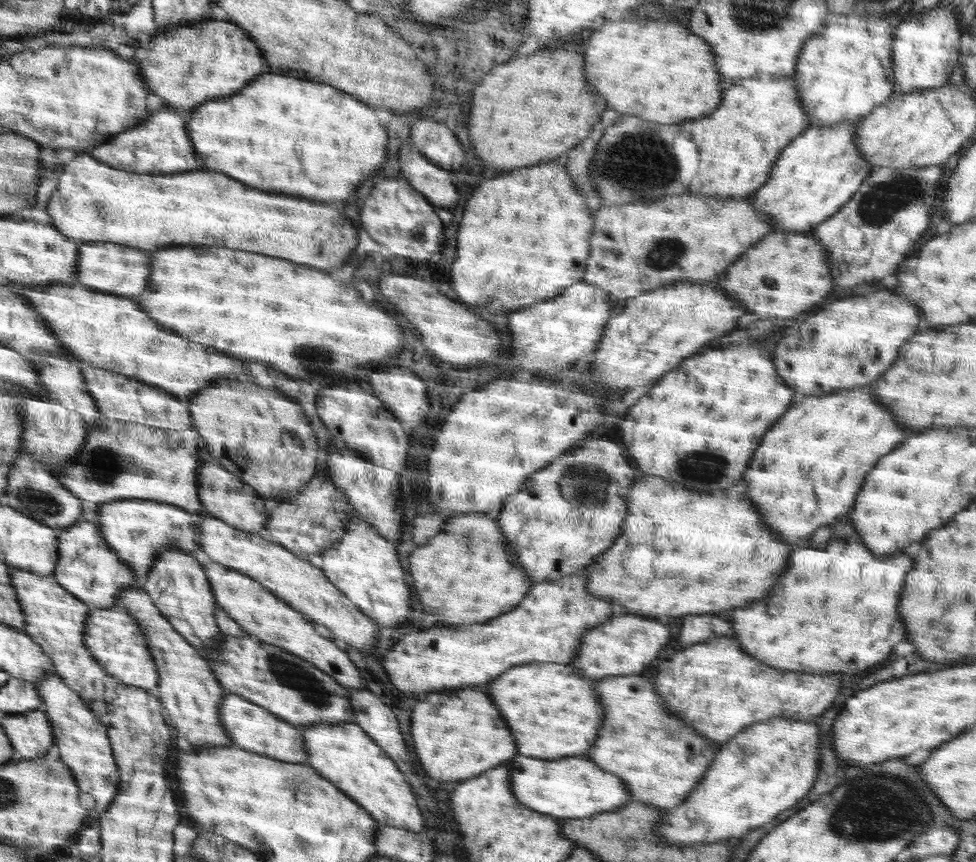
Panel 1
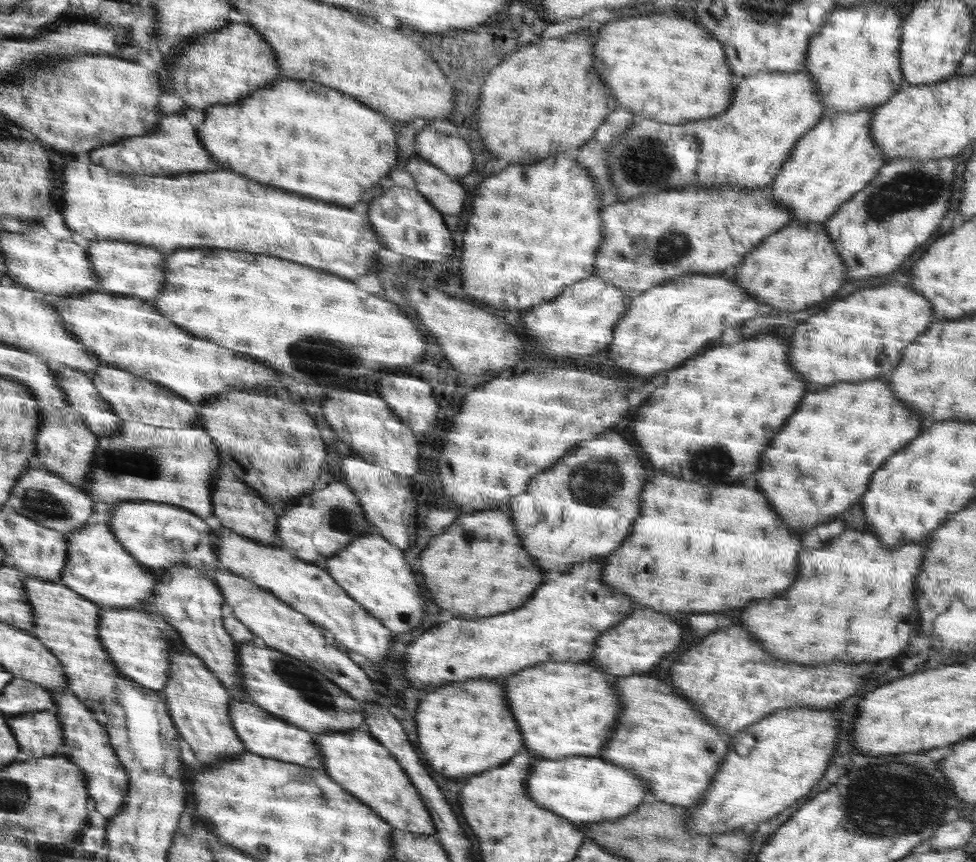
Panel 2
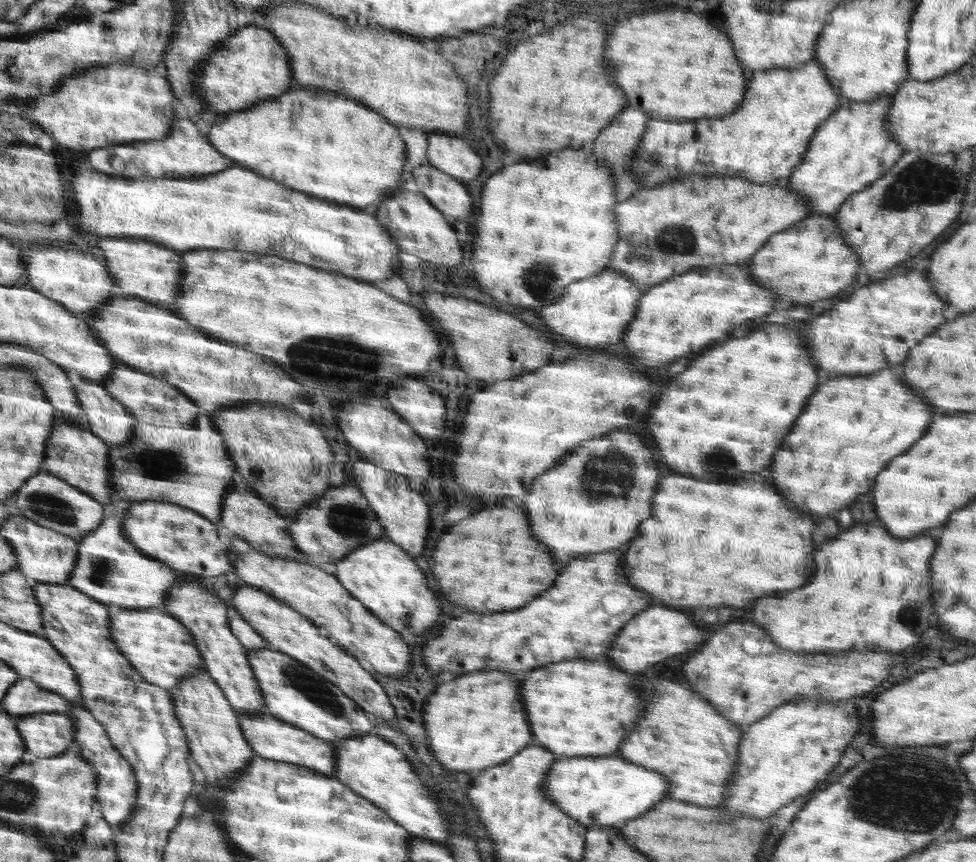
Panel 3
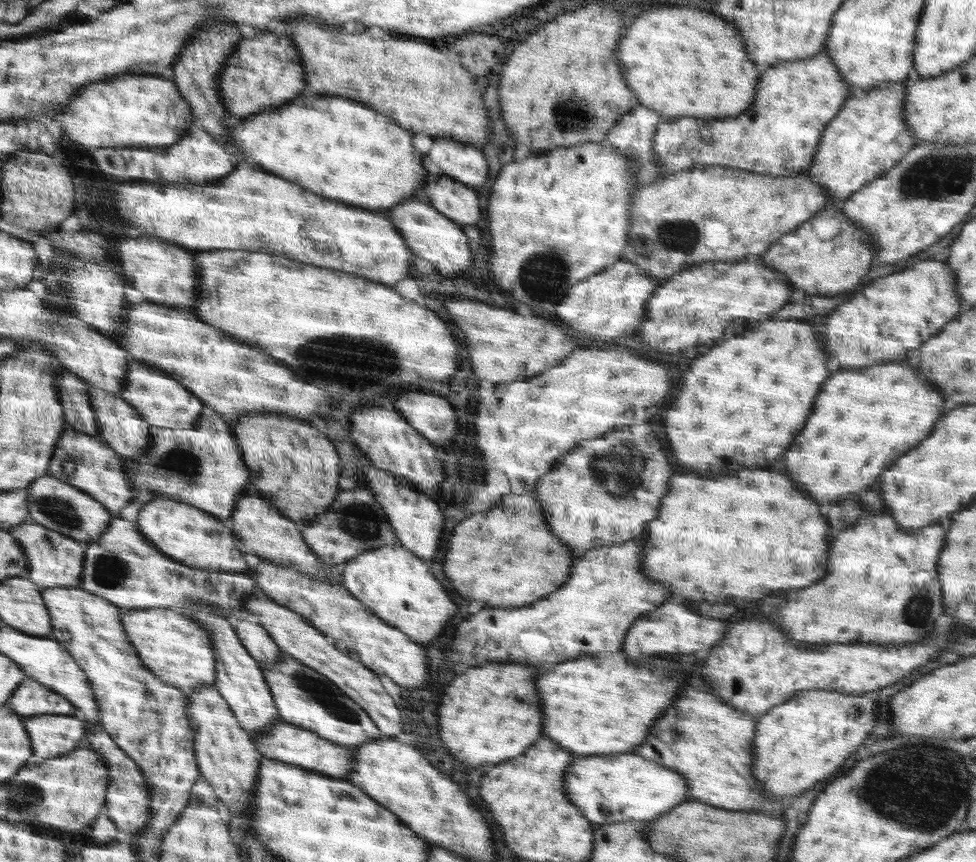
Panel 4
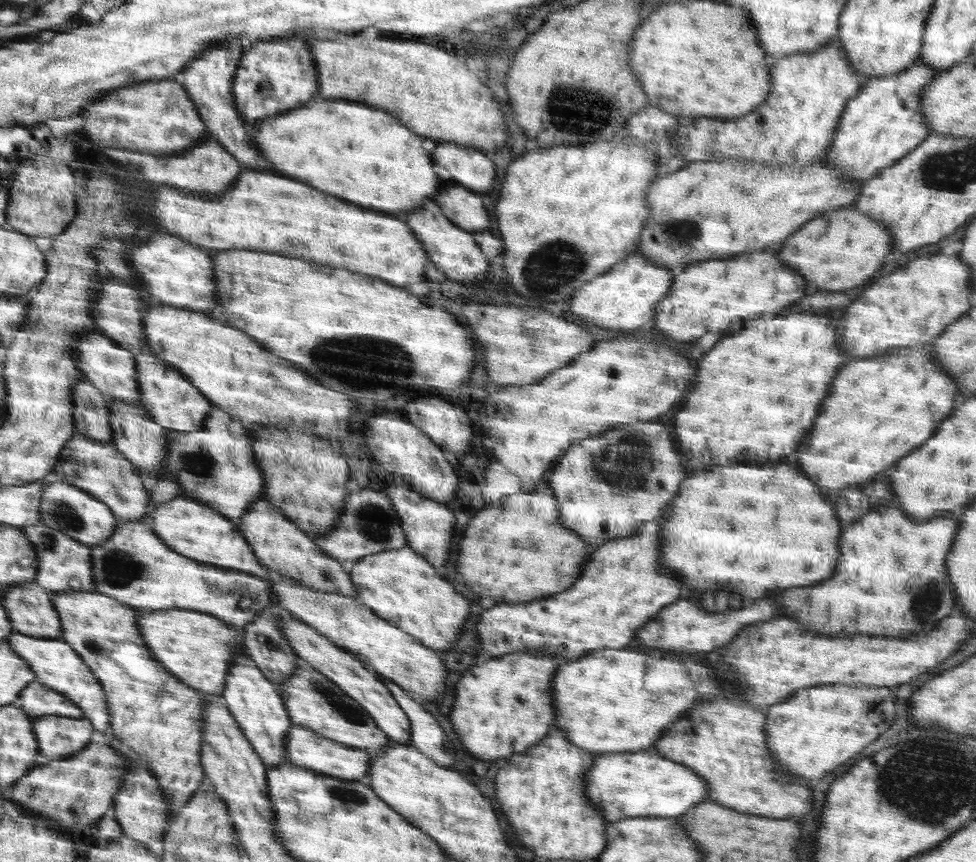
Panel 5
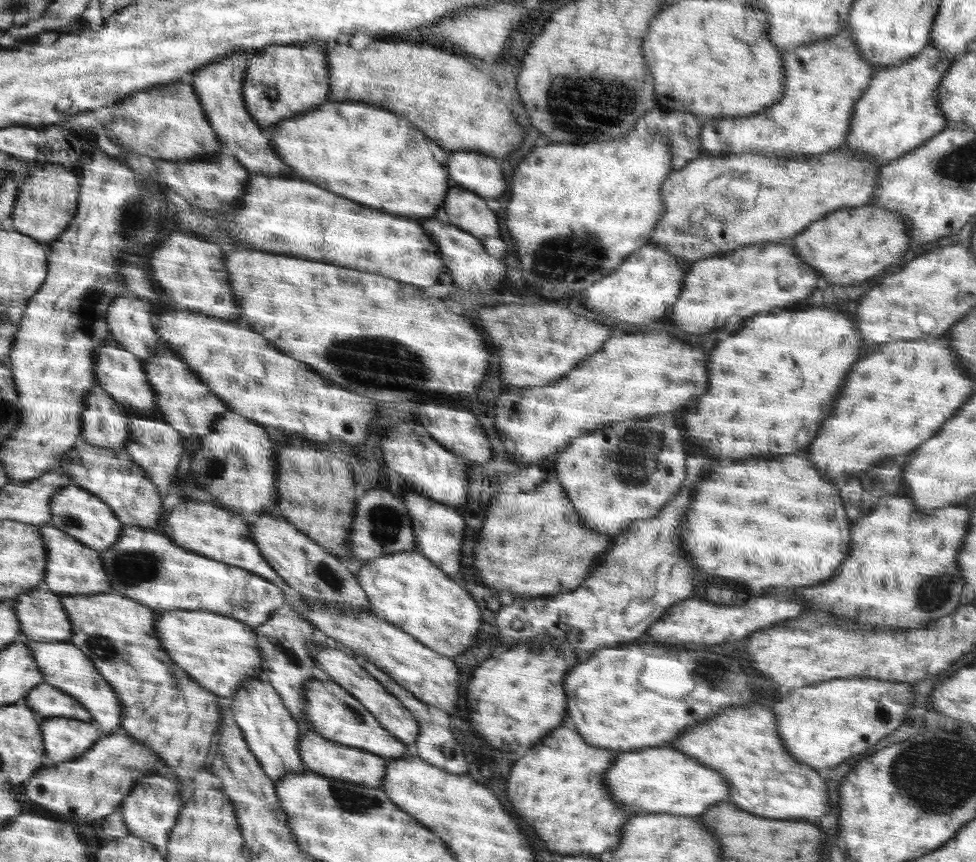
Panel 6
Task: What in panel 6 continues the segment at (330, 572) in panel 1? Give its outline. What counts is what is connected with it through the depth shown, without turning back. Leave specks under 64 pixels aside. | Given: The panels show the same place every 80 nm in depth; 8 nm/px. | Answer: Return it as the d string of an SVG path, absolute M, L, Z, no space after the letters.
M404 551L363 562L356 579L369 597L371 609L382 619L452 658L464 652L479 637L480 610L476 602L441 567L422 553Z

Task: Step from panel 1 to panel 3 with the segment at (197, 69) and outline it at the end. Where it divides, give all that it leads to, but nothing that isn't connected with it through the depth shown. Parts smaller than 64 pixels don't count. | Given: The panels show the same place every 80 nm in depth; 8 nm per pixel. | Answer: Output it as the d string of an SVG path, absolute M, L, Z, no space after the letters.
M247 22L241 23L236 34L216 53L209 54L196 79L202 90L200 95L204 95L209 110L217 114L242 112L262 101L280 97L296 86L288 50L271 31Z

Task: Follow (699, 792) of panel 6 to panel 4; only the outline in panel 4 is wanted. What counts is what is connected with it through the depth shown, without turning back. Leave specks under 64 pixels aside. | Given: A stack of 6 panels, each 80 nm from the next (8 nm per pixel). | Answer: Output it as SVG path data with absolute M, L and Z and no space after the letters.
M633 752L581 756L565 768L565 793L569 801L597 826L628 820L650 821L687 798L685 778L667 766Z

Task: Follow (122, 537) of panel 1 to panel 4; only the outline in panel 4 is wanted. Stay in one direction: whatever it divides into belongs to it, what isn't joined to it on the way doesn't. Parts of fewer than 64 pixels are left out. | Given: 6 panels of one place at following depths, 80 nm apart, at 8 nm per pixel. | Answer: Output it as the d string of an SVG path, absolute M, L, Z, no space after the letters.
M155 499L138 511L137 527L143 537L170 558L206 572L244 572L246 560L234 546L234 534L222 526L216 516L188 503L171 499Z

